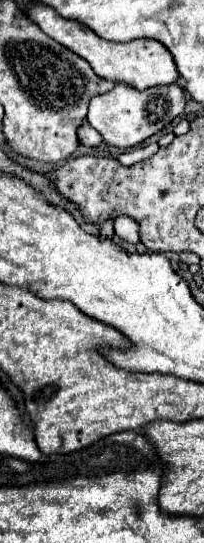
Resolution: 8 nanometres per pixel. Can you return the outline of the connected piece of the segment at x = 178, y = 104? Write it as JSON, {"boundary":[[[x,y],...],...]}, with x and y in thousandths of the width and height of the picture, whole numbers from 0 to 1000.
{"boundary":[[[574,153],[544,168],[475,175],[436,190],[426,223],[436,230],[495,245],[505,260],[544,271],[642,274],[740,249],[809,238],[858,215],[877,215],[907,201],[907,171],[887,157],[819,157],[819,160],[740,160],[711,168],[672,168],[632,157]]]}

